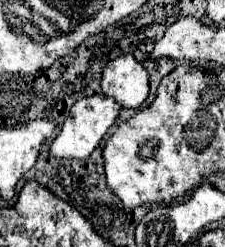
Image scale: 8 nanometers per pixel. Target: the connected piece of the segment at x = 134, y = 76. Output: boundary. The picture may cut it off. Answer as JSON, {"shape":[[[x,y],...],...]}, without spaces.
{"shape":[[[120,55],[104,67],[100,87],[122,107],[138,109],[148,97],[148,73],[132,55]]]}

